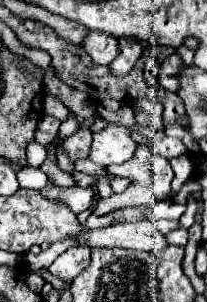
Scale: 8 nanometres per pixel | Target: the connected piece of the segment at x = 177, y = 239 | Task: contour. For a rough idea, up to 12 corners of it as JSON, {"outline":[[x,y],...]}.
{"outline":[[181,228],[165,237],[169,244],[185,246],[189,235]]}

